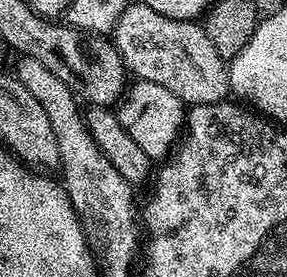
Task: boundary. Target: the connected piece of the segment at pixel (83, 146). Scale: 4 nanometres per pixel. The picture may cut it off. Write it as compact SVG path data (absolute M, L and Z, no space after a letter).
M22 55L16 61L17 79L23 89L27 89L27 93L31 93L31 97L35 97L39 105L43 105L43 113L47 113L51 121L60 155L59 169L63 171L61 181L84 231L85 243L97 257L105 255L105 251L113 243L117 243L117 223L132 223L137 219L134 186L126 181L95 145L94 138L86 127L82 108L77 108L79 99L72 88L31 56Z

